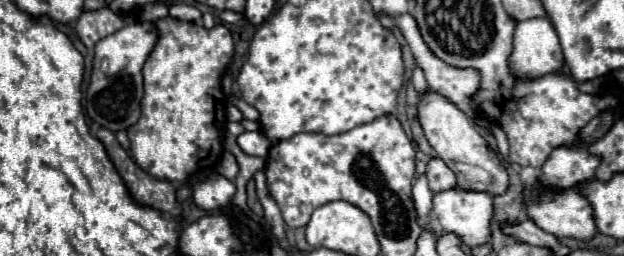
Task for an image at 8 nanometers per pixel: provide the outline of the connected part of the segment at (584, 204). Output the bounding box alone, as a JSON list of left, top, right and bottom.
[524,186,598,240]

